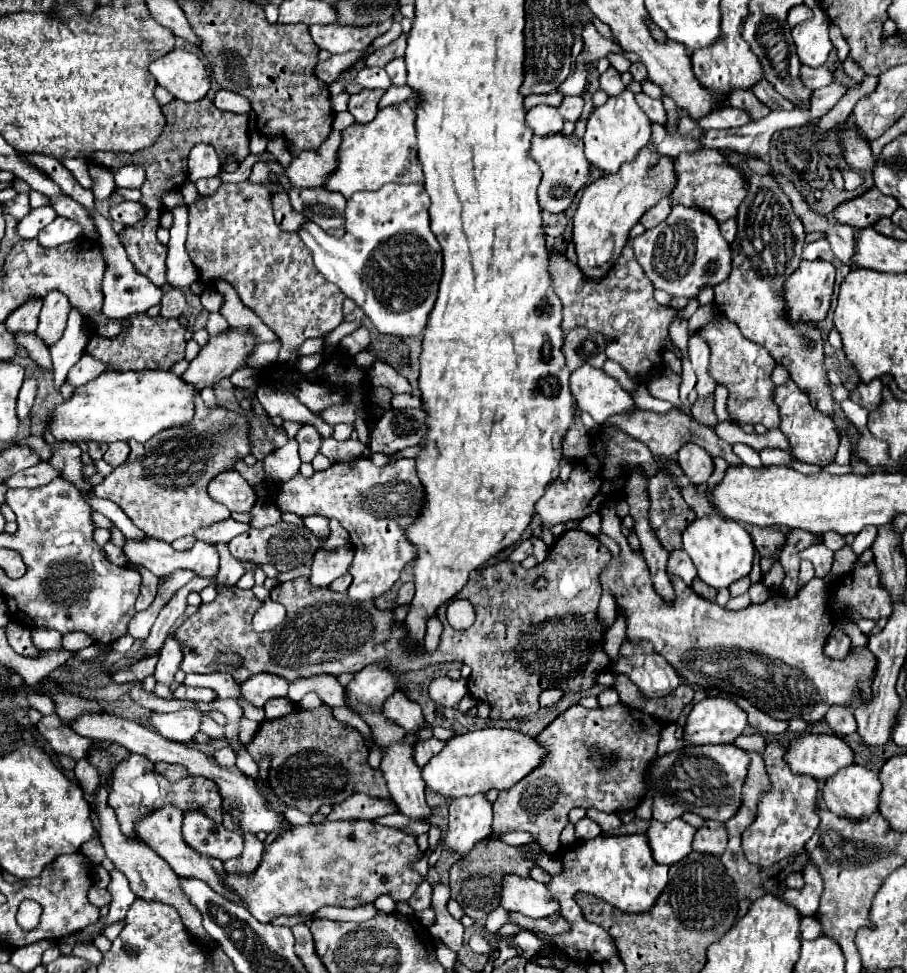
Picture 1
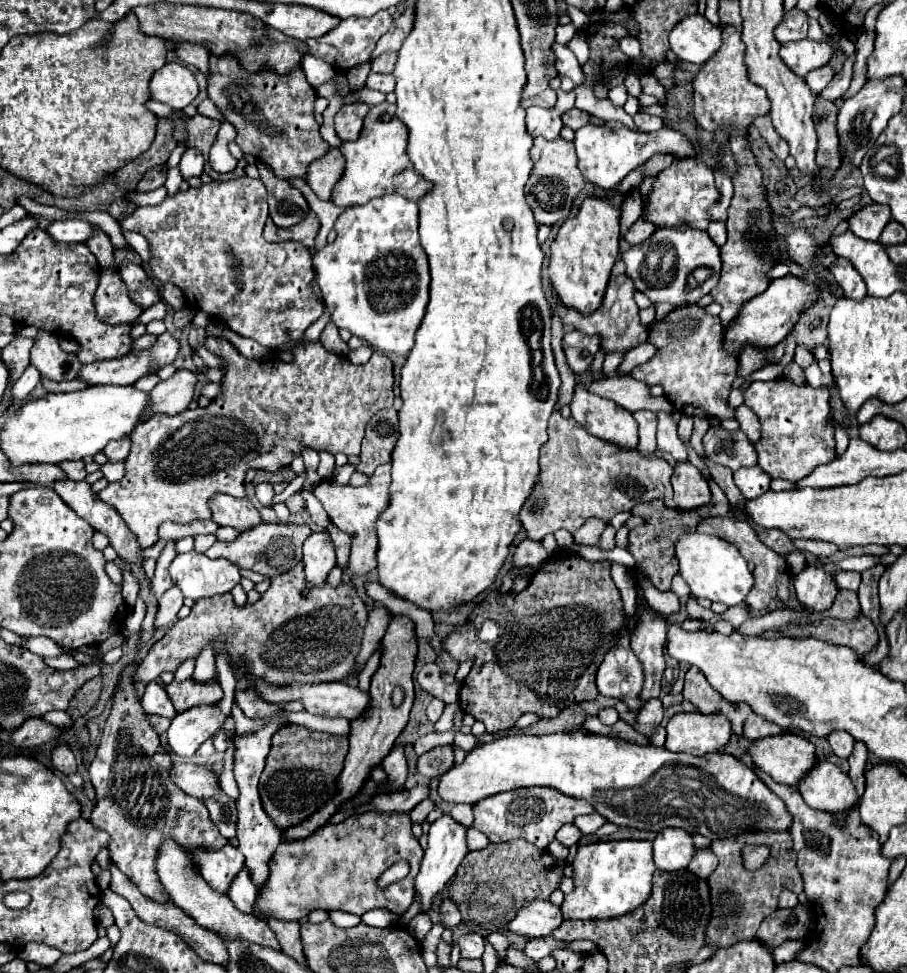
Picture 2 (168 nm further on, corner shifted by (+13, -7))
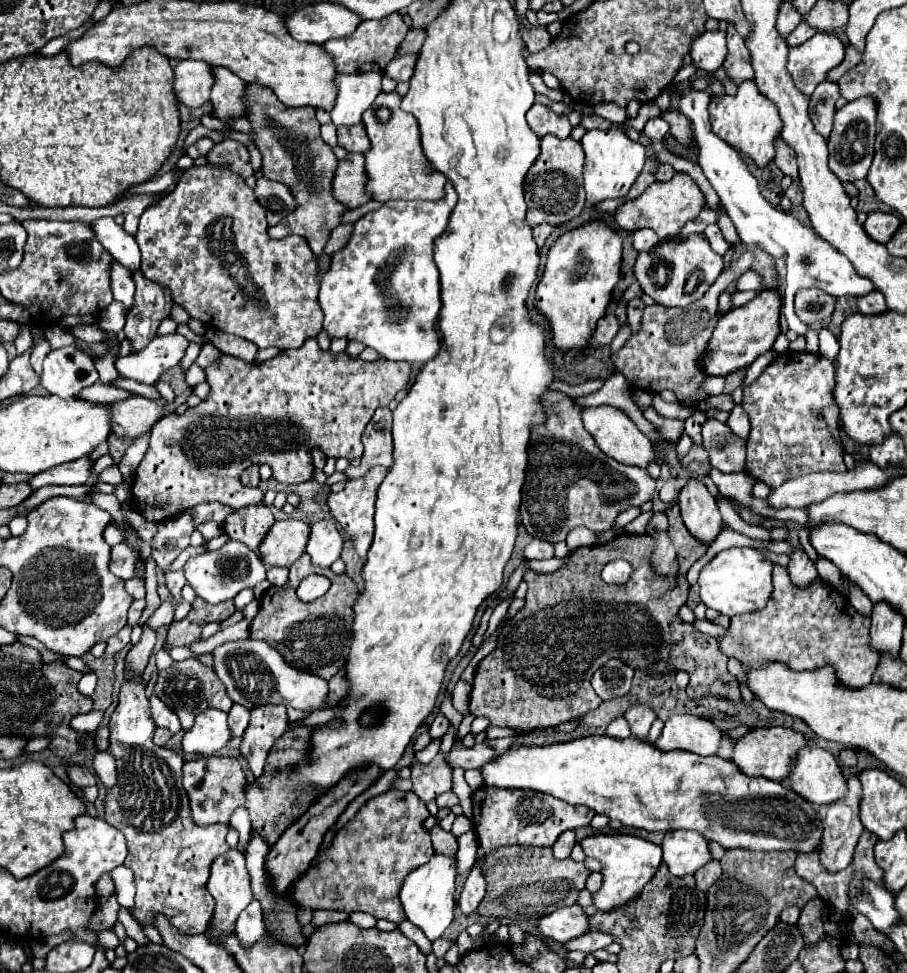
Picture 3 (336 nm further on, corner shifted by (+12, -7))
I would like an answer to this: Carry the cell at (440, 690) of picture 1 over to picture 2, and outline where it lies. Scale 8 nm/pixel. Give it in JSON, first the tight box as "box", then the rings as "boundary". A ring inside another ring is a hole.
{"box":[427,697,445,723],"boundary":[[[437,697],[429,703],[429,707],[427,707],[427,717],[429,717],[431,723],[435,723],[435,721],[441,717],[443,707],[445,707],[445,703],[441,703],[441,699],[437,699]]]}

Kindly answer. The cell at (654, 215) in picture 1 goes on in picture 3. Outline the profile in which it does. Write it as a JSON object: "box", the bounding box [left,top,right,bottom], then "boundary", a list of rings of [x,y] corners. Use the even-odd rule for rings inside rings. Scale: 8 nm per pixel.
{"box":[632,229,660,251],"boundary":[[[638,229],[632,233],[632,243],[636,251],[648,251],[654,249],[656,245],[660,245],[660,237],[652,231],[652,229]]]}

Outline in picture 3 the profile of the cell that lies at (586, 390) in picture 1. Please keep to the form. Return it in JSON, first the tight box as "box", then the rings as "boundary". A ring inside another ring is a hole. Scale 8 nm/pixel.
{"box":[582,405,654,467],"boundary":[[[602,405],[592,409],[582,409],[582,421],[586,431],[594,437],[596,445],[612,459],[616,459],[622,465],[636,465],[636,467],[648,467],[648,463],[654,461],[654,447],[652,441],[636,427],[636,423],[620,409]]]}

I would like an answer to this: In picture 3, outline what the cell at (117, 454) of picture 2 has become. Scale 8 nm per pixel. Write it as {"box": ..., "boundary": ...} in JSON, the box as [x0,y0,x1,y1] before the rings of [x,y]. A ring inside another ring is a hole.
{"box":[110,395,166,439],"boundary":[[[130,395],[126,401],[116,401],[112,405],[110,427],[118,437],[136,439],[162,417],[166,405],[166,399],[152,401],[140,395]]]}

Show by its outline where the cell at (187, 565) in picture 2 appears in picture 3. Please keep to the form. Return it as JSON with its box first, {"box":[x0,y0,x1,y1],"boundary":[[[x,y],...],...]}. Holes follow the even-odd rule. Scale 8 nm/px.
{"box":[184,541,266,605],"boundary":[[[228,541],[218,551],[190,557],[184,565],[184,573],[186,573],[186,581],[192,585],[196,595],[212,605],[234,599],[242,589],[256,587],[266,579],[266,567],[260,561],[260,557],[240,541]]]}

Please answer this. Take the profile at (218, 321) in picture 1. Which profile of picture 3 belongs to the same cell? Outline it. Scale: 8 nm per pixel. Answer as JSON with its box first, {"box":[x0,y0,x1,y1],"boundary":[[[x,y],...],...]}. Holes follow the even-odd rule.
{"box":[132,339,410,521],"boundary":[[[316,339],[306,341],[302,349],[284,349],[274,359],[260,365],[244,363],[224,355],[216,365],[206,369],[210,397],[184,415],[166,415],[154,425],[150,447],[136,469],[132,495],[136,497],[142,515],[148,521],[162,521],[174,513],[182,513],[200,503],[224,503],[240,509],[248,505],[248,491],[240,485],[242,469],[268,463],[274,479],[280,483],[302,483],[312,477],[312,447],[320,447],[326,457],[362,457],[362,431],[378,407],[386,407],[400,389],[410,383],[410,365],[380,359],[366,363],[348,359],[346,353],[336,359],[330,351],[318,349]]]}

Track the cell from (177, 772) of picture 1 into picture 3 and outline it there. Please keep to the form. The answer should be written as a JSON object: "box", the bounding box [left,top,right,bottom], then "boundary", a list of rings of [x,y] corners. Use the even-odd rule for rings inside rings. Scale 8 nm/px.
{"box":[184,757,246,825],"boundary":[[[198,757],[184,763],[184,789],[188,791],[192,821],[196,825],[228,825],[234,809],[246,803],[246,773],[234,757]]]}

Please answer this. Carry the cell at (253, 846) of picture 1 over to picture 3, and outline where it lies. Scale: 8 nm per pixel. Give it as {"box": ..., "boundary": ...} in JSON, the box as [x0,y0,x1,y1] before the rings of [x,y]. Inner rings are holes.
{"box":[236,901,266,949],"boundary":[[[252,901],[252,905],[246,907],[236,921],[236,937],[240,945],[248,949],[256,941],[260,941],[264,935],[266,935],[266,927],[264,927],[260,901]]]}

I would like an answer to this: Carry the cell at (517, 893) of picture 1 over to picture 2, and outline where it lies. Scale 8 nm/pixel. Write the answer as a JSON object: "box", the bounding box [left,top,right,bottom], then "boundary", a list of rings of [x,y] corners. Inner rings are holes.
{"box":[509,901,563,937],"boundary":[[[527,901],[515,917],[509,921],[509,931],[529,937],[547,937],[557,925],[561,925],[563,917],[559,907],[549,901]]]}

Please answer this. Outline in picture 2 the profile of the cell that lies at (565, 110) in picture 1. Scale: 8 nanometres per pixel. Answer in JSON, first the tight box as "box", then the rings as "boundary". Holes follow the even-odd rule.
{"box":[561,107,589,131],"boundary":[[[573,107],[573,109],[565,111],[561,119],[563,119],[563,125],[565,125],[565,127],[571,127],[571,129],[575,131],[575,129],[583,127],[583,125],[589,121],[589,113],[585,113],[585,111]]]}

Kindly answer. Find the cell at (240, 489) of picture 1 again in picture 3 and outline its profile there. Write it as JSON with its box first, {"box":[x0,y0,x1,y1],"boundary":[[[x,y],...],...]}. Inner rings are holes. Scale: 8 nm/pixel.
{"box":[224,505,274,553],"boundary":[[[250,505],[246,509],[238,509],[224,521],[224,531],[230,539],[246,543],[254,553],[258,553],[258,547],[266,533],[270,531],[270,525],[274,525],[274,515],[264,505]]]}

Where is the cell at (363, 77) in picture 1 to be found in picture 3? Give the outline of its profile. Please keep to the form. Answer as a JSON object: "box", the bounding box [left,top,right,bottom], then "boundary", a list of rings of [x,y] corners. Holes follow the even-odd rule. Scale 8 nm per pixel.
{"box":[384,53,418,81],"boundary":[[[404,53],[404,55],[396,57],[396,59],[392,59],[384,73],[394,77],[396,81],[408,81],[414,75],[416,59],[418,59],[418,53]]]}

